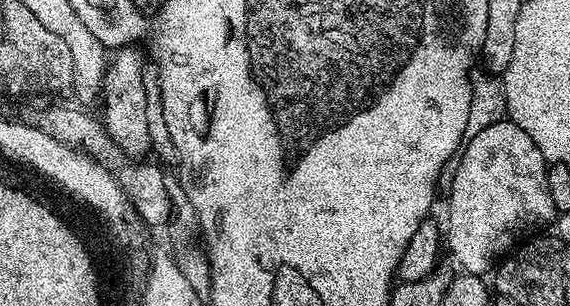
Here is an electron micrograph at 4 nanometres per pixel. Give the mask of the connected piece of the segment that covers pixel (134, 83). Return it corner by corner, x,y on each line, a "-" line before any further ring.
131,43
121,46
118,53
109,58
106,67
106,78
102,84
102,104
104,115
102,122
107,135
110,137
117,150
128,157
130,161
140,161
147,158
153,150
152,139
149,133
149,121
152,109
148,99
146,77
142,72
148,65
145,52
138,50
137,44

